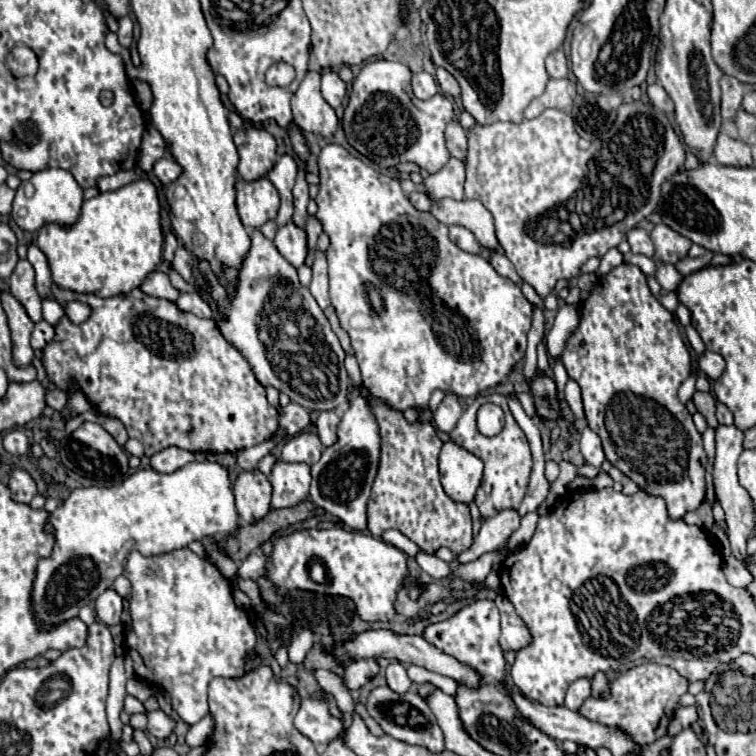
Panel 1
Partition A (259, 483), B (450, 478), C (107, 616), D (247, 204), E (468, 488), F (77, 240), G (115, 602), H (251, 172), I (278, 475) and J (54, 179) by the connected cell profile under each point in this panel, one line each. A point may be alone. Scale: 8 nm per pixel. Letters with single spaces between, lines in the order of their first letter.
A
B E
C G
D
F
H
I
J

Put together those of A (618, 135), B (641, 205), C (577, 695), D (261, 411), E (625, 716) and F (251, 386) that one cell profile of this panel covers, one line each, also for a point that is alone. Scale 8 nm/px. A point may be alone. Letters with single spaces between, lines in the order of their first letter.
A B
C
D F
E

